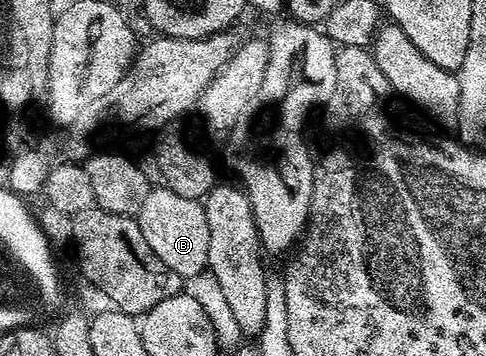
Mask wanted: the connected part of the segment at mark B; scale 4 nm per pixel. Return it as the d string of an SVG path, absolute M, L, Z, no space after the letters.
M164 185L150 188L137 214L139 230L150 249L183 278L204 272L208 259L209 225L202 202L182 198Z

